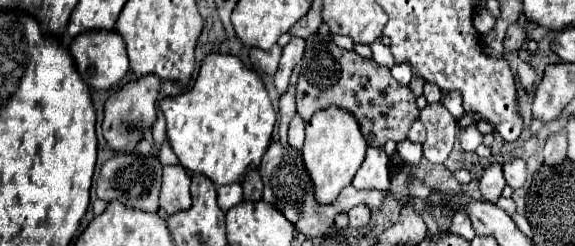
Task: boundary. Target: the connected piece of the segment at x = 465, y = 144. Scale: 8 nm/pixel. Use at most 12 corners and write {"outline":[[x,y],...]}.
{"outline":[[475,123],[461,129],[463,151],[475,151],[483,143]]}

